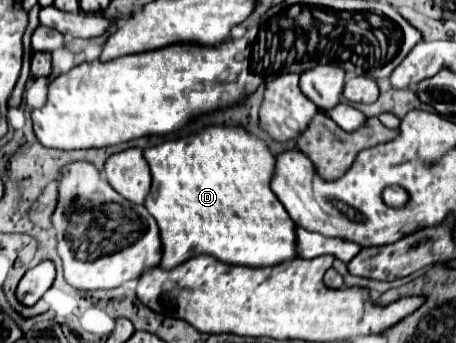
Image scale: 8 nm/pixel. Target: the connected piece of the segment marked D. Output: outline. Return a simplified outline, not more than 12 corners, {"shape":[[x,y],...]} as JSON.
{"shape":[[244,129],[144,149],[164,269],[298,257]]}

